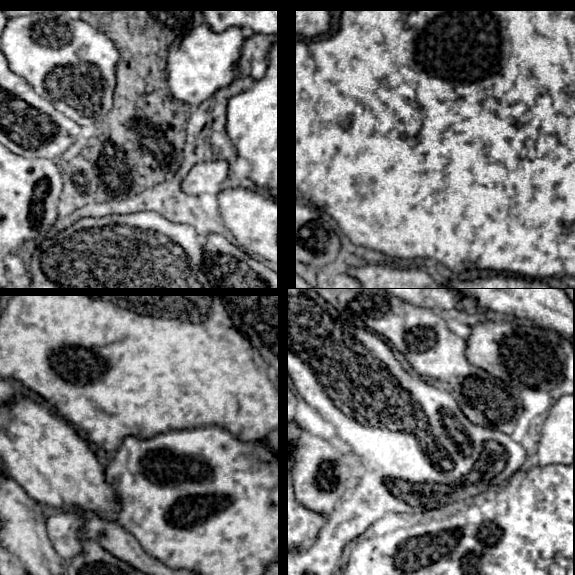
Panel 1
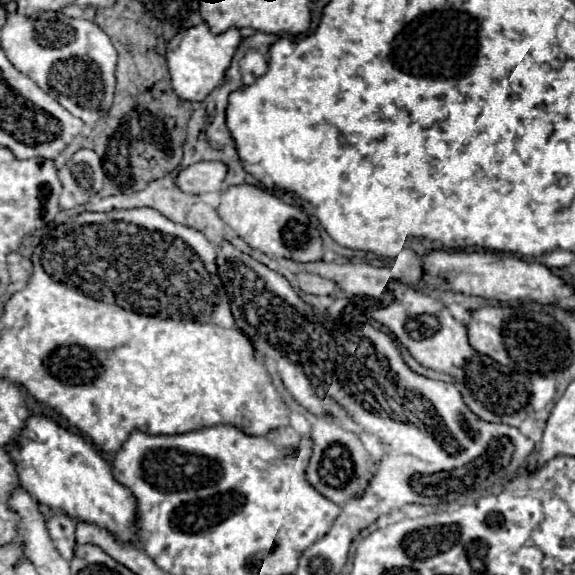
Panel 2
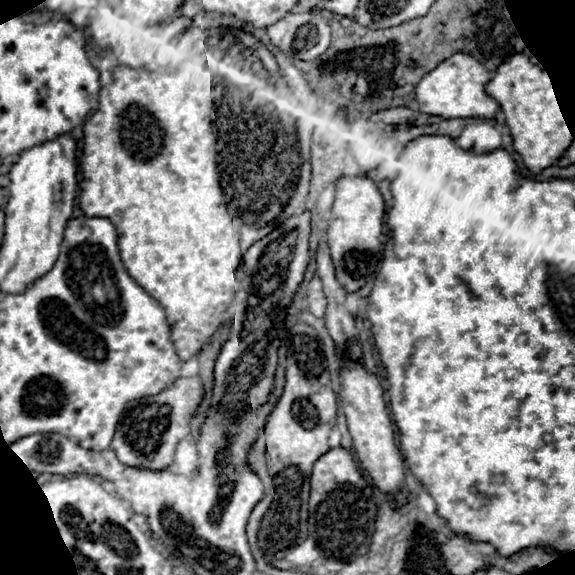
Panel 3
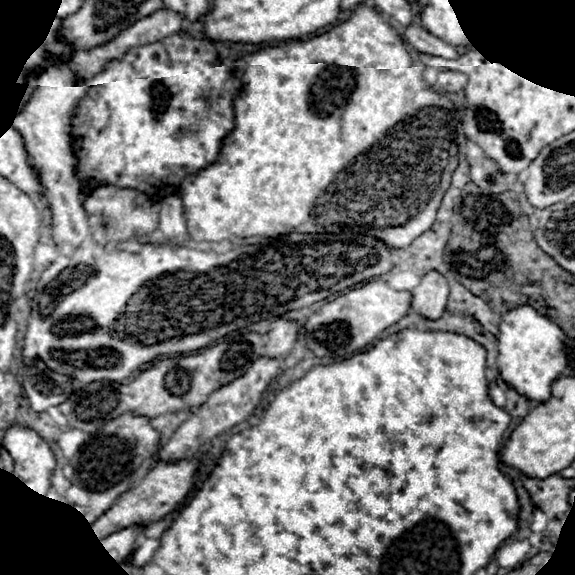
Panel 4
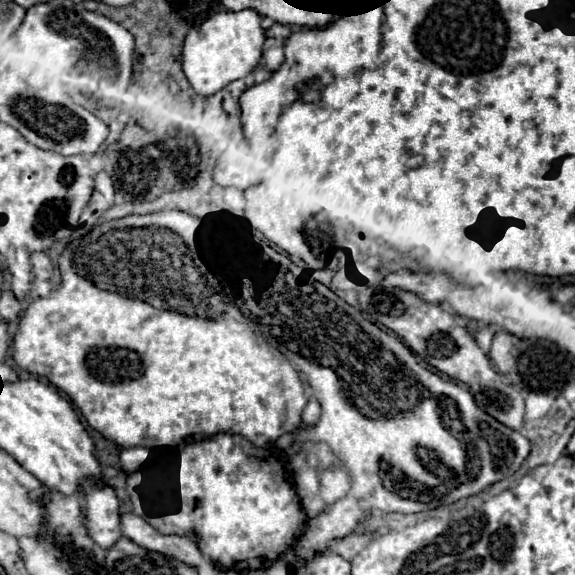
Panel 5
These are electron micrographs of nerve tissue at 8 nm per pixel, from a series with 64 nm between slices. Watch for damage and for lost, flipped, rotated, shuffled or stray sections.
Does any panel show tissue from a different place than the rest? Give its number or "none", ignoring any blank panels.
none

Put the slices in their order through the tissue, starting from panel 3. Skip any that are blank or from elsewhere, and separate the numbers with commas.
3, 2, 1, 4, 5

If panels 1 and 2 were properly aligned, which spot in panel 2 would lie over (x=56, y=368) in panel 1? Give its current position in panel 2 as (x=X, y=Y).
(x=61, y=370)

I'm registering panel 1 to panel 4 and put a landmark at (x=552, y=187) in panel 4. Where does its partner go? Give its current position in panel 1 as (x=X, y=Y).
(x=58, y=130)

